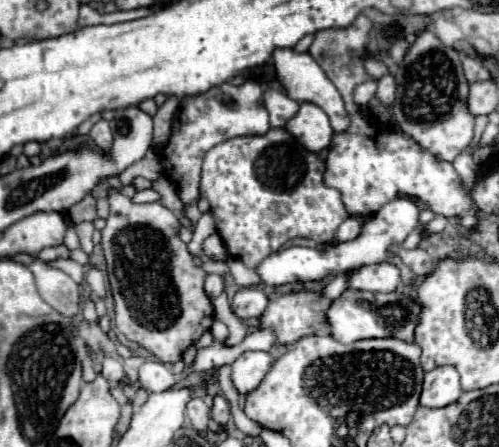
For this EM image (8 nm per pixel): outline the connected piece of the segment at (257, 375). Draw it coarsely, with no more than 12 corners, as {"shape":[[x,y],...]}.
{"shape":[[244,352],[232,364],[240,394],[254,390],[270,370],[270,352]]}

